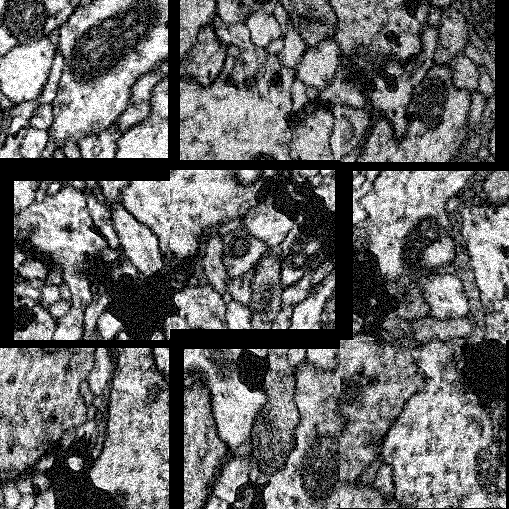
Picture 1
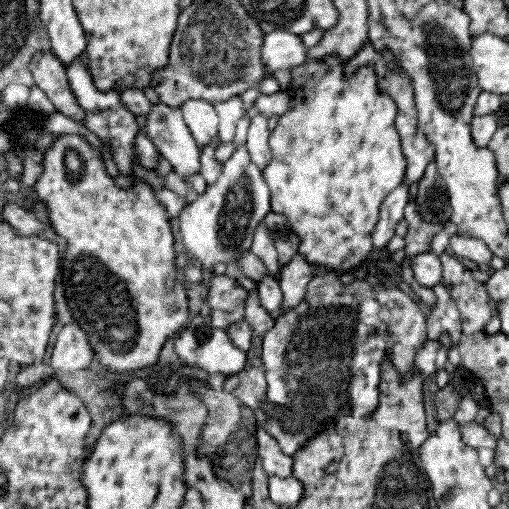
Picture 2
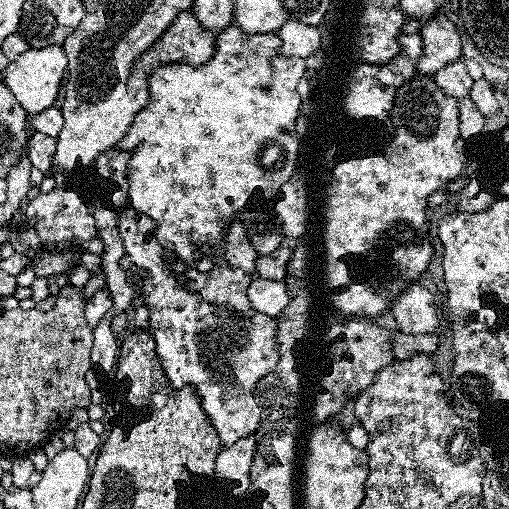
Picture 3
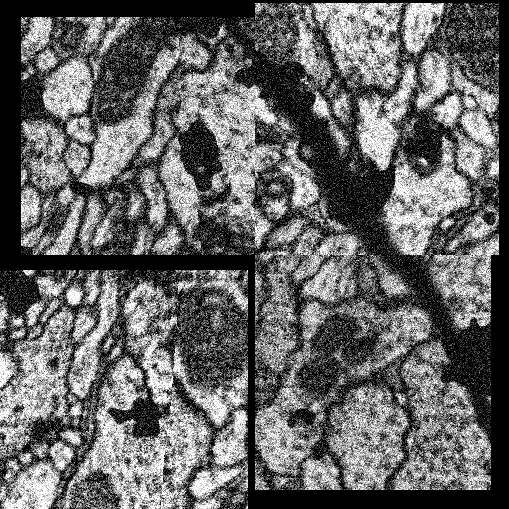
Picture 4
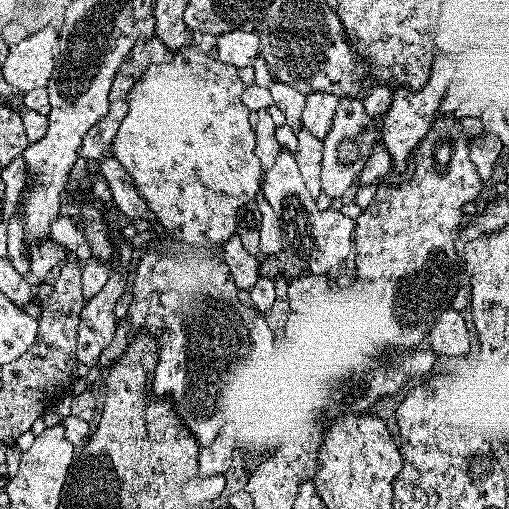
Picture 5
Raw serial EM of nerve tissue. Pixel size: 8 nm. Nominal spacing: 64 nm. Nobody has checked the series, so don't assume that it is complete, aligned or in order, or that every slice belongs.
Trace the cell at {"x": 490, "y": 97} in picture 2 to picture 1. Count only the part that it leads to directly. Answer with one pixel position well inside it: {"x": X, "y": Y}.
{"x": 43, "y": 120}

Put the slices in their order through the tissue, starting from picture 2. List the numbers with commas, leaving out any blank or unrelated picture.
2, 5, 4, 3, 1

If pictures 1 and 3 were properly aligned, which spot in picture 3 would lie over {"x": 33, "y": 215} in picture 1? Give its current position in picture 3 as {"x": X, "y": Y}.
{"x": 27, "y": 208}

